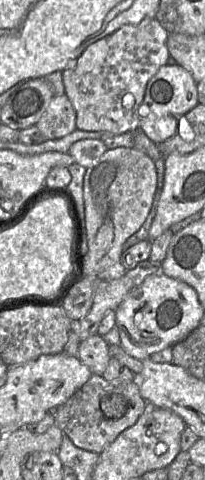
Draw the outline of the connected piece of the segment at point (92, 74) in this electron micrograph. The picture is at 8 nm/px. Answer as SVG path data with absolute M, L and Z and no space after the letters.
M156 18L145 19L137 25L125 25L89 45L75 62L62 71L65 95L76 111L77 129L122 134L139 127L138 108L143 101L146 85L170 57L166 45L168 36L169 32Z

